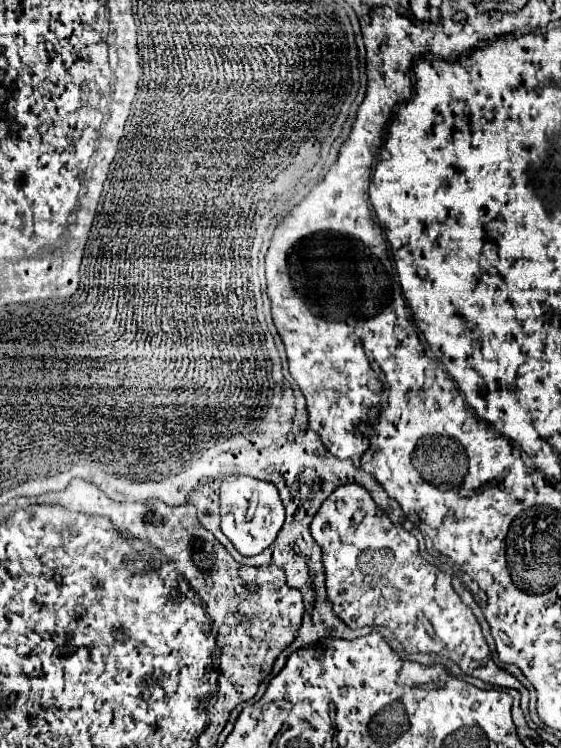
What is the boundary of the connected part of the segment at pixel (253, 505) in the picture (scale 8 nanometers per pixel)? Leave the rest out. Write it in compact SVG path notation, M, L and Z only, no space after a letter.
M227 475L221 483L219 495L219 527L235 549L241 555L259 555L263 549L267 549L285 521L285 507L277 487L269 481L259 481L249 475Z

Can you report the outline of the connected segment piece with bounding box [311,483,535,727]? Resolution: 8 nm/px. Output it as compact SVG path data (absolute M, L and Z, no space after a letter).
M343 485L335 489L319 507L313 523L311 533L321 545L321 561L325 569L325 589L327 589L327 601L333 603L333 613L347 623L351 629L359 627L385 627L389 629L395 639L403 645L405 653L433 653L439 657L447 657L453 663L461 667L465 675L471 675L475 679L481 679L489 685L499 687L513 687L521 693L521 709L525 713L525 719L529 727L535 727L535 723L529 717L529 691L507 671L499 669L489 653L487 641L481 633L479 621L475 619L473 611L461 601L461 597L451 587L451 575L443 573L435 565L427 563L419 555L417 539L405 531L401 525L393 525L387 513L375 505L369 491L361 485Z

